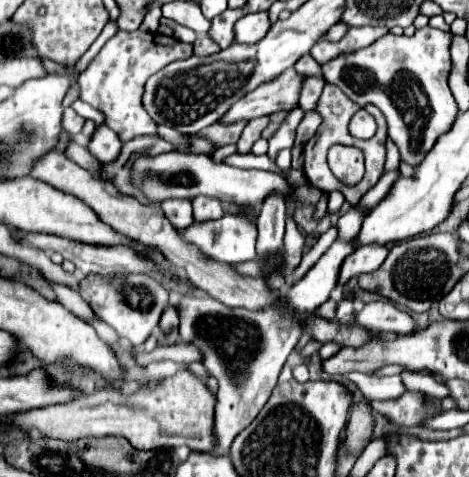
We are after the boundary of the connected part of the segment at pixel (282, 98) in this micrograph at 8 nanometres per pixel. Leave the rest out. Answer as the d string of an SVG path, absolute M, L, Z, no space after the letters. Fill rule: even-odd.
M286 70L276 80L260 84L260 88L248 92L220 118L220 124L234 124L238 120L252 120L278 110L292 110L298 104L302 78L298 72Z

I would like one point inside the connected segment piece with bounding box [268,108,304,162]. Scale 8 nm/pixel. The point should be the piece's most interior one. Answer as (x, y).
(284, 138)

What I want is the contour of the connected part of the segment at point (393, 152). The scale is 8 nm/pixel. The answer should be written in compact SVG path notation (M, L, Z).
M390 138L386 140L386 150L388 150L388 156L386 156L386 170L396 170L396 168L398 168L398 162L400 162L400 152L396 150L396 144L392 144Z

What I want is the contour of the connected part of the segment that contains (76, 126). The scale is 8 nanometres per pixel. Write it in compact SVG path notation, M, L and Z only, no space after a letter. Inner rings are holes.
M66 108L62 114L62 130L68 132L70 138L74 138L82 130L82 126L84 126L84 118L78 116L72 108Z

